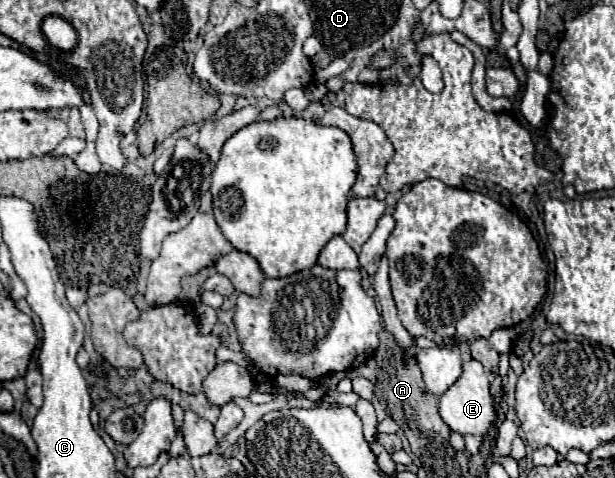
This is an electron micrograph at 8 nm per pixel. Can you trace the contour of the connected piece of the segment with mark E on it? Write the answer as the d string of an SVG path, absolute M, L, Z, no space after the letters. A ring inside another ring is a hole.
M467 359L463 363L463 375L439 399L439 413L441 413L441 419L461 435L467 435L467 433L479 435L479 437L487 435L487 431L495 421L495 409L493 409L493 397L489 393L489 379L479 361Z

